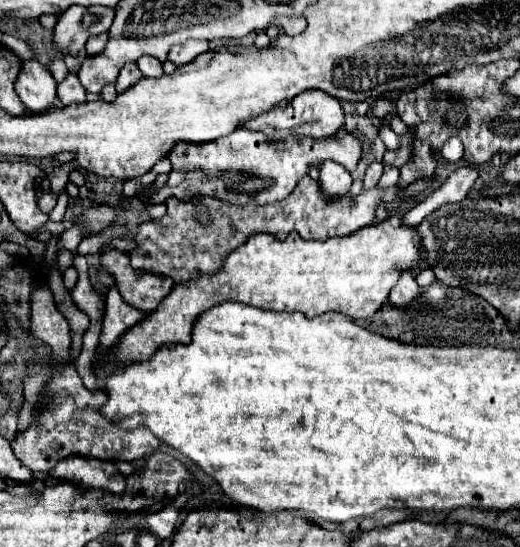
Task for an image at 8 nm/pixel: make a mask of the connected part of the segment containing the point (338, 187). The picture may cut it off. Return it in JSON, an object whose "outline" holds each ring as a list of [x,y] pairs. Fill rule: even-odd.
{"outline":[[[324,162],[320,166],[320,186],[328,196],[340,196],[350,190],[352,176],[344,166],[336,162]]]}

